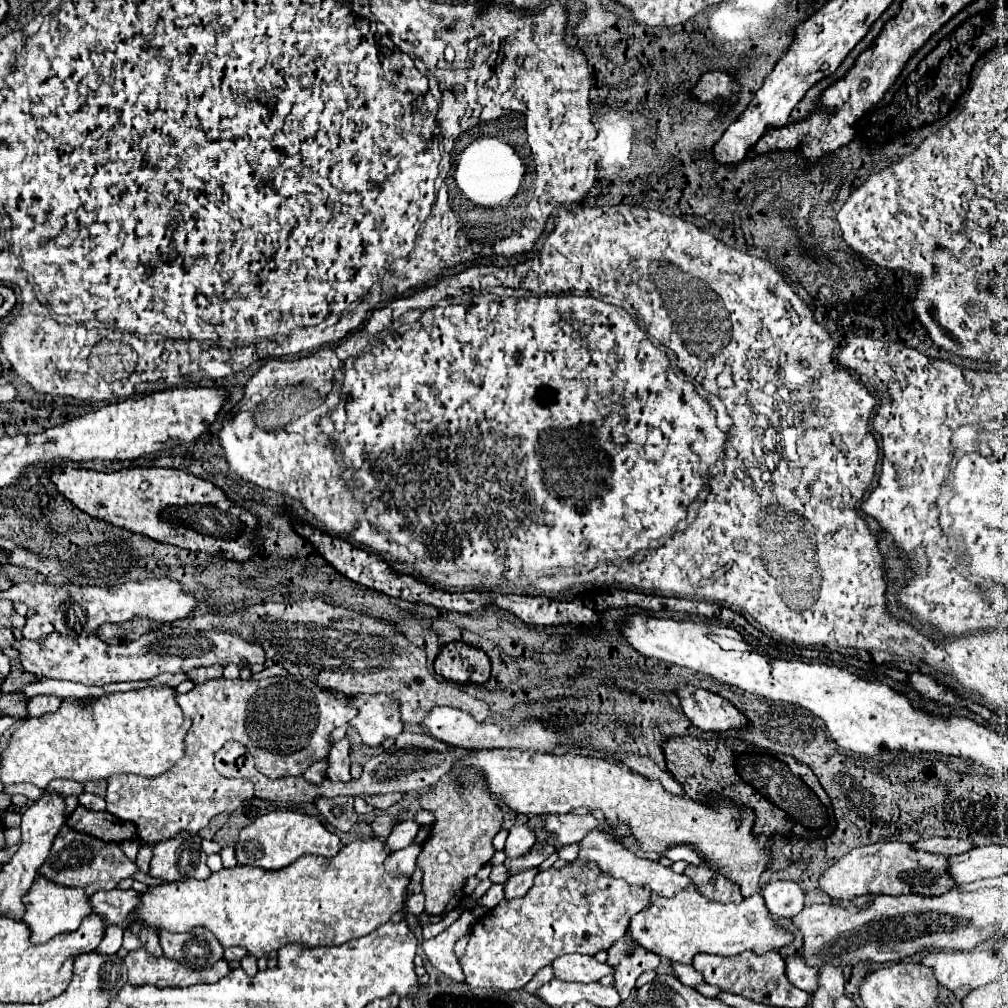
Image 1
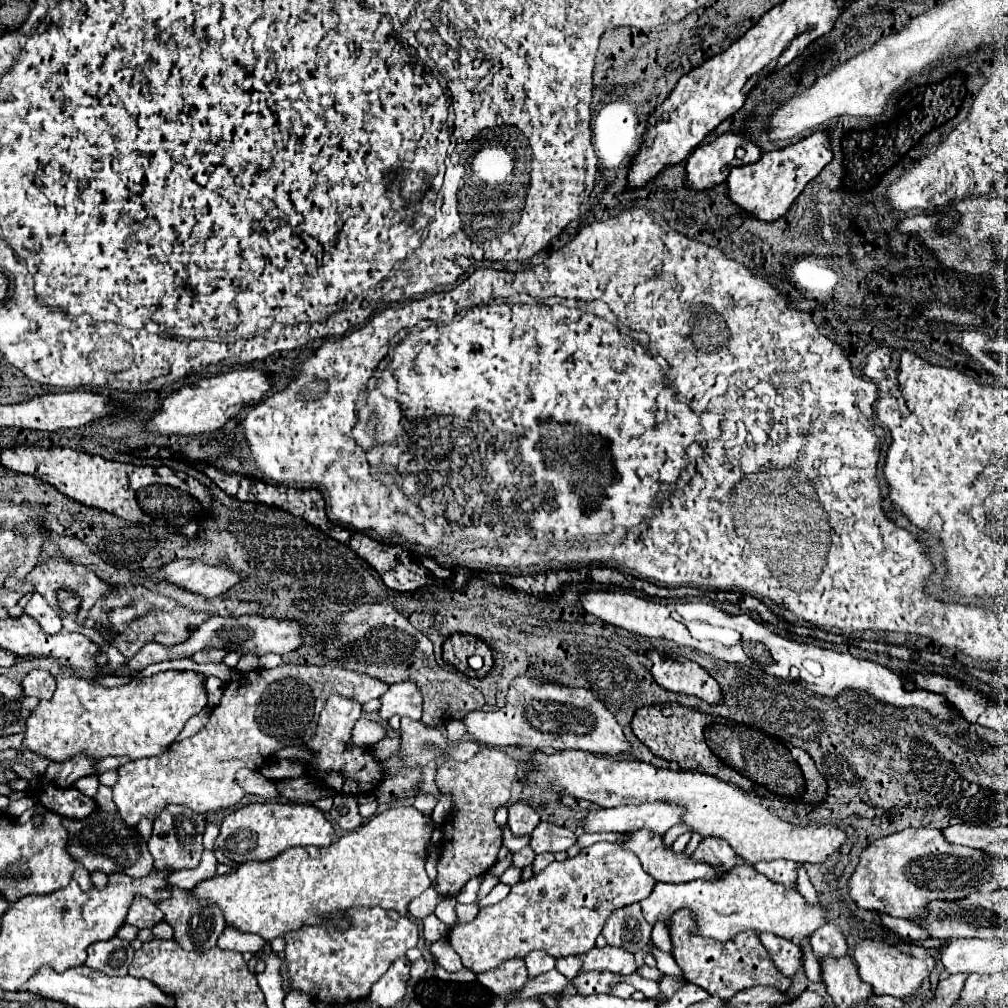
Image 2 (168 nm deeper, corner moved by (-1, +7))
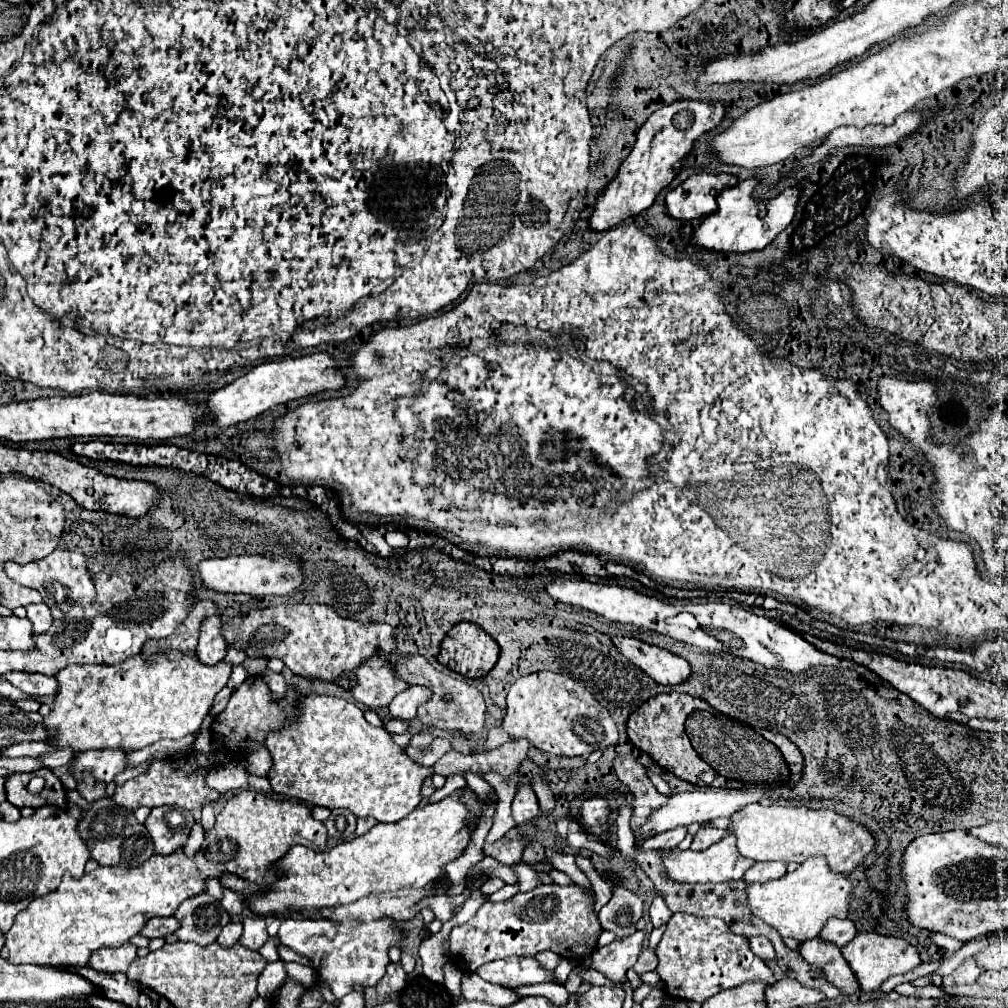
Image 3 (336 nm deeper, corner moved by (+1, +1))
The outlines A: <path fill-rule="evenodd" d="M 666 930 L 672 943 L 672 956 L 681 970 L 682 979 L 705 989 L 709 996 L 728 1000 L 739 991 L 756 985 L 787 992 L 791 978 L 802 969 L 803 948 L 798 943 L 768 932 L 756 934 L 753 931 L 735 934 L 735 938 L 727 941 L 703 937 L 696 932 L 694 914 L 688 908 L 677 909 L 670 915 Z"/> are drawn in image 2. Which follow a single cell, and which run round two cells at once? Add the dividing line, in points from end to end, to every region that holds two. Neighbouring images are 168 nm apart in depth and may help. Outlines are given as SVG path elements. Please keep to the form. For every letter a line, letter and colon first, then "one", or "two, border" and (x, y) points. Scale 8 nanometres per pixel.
A: two, border (758, 934), (763, 948), (774, 965), (785, 976), (790, 978)

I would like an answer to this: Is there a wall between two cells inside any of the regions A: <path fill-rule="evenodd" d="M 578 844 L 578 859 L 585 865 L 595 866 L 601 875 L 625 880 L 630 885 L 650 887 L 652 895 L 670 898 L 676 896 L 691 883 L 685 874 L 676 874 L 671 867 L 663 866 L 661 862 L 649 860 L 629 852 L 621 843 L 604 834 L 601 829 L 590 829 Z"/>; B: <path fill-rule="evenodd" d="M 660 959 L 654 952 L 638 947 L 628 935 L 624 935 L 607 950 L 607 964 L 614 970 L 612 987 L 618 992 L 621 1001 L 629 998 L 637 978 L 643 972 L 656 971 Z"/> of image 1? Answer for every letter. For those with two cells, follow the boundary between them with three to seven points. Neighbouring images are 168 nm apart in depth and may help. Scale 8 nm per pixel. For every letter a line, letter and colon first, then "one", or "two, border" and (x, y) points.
A: one
B: one

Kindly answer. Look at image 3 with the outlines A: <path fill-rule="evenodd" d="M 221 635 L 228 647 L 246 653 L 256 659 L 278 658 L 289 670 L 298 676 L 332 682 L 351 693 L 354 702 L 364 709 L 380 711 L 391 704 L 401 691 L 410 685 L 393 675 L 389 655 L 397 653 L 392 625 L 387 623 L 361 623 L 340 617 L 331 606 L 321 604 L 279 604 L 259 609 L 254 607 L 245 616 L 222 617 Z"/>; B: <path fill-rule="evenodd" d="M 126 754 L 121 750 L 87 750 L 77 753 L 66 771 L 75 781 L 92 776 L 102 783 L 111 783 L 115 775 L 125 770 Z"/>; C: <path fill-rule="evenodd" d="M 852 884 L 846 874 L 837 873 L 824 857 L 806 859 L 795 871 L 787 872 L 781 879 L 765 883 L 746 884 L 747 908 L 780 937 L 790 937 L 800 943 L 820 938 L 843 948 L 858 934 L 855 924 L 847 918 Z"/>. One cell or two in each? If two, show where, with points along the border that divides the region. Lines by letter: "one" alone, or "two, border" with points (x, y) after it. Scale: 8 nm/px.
A: two, border (388, 655), (375, 653), (359, 666), (346, 672), (343, 676), (353, 683), (347, 689)
B: one
C: two, border (846, 918), (831, 917), (819, 931), (818, 937)

